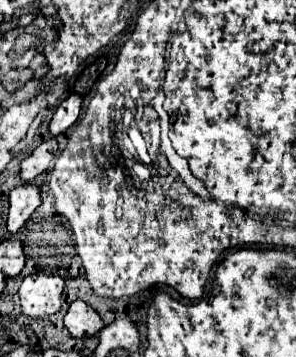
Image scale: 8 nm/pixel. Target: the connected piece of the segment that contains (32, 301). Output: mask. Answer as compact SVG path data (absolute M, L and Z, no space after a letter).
M32 273L20 285L22 313L28 317L44 317L60 311L64 279L56 273Z

